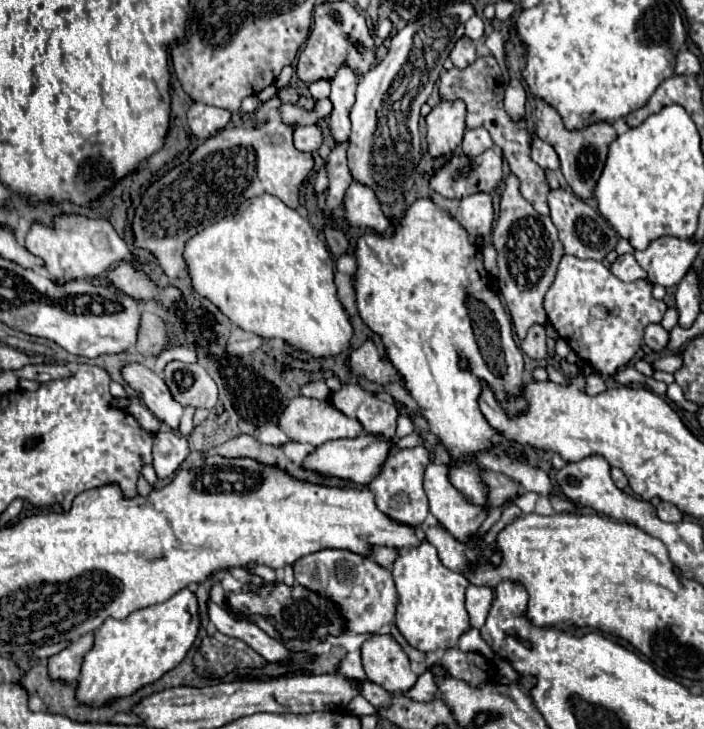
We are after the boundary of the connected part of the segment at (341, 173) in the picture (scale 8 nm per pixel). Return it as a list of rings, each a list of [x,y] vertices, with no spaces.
[[[343,141],[337,147],[333,147],[333,151],[327,159],[327,169],[329,169],[327,207],[329,209],[335,209],[343,201],[345,191],[353,183],[353,177],[351,177],[349,165],[347,165],[347,149],[349,149],[349,141]]]

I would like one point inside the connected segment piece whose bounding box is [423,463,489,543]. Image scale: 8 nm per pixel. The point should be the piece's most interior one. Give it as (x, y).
(447, 505)

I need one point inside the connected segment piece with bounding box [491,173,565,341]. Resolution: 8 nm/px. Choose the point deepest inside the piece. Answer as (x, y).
(529, 250)

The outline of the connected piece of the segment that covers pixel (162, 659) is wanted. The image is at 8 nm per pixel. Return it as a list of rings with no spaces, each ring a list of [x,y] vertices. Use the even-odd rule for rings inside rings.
[[[189,589],[177,591],[163,603],[139,609],[129,619],[105,621],[95,635],[91,651],[83,657],[75,693],[77,701],[87,707],[103,707],[155,683],[183,661],[197,637],[197,627],[197,599]]]

